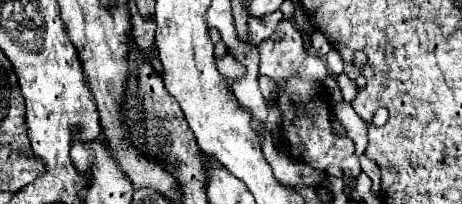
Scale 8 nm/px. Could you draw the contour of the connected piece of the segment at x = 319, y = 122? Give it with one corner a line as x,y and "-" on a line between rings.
282,19
276,31
258,45
260,51
260,75
276,81
280,87
280,109
284,113
282,131
288,141
290,155
314,169
328,169
330,165
342,167
346,177
358,177
362,173
360,161
354,155
354,143
348,137
334,137
330,131
330,109
322,93
322,83
328,77
328,69
320,57
306,55
304,39
298,27
290,19

